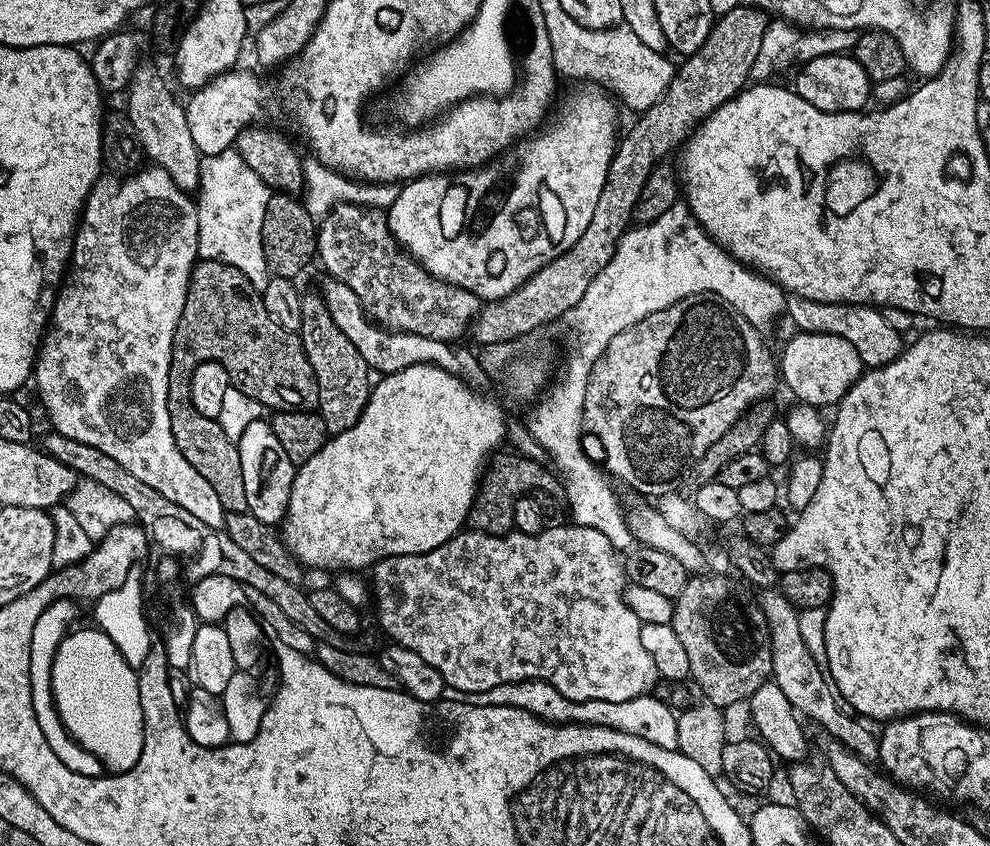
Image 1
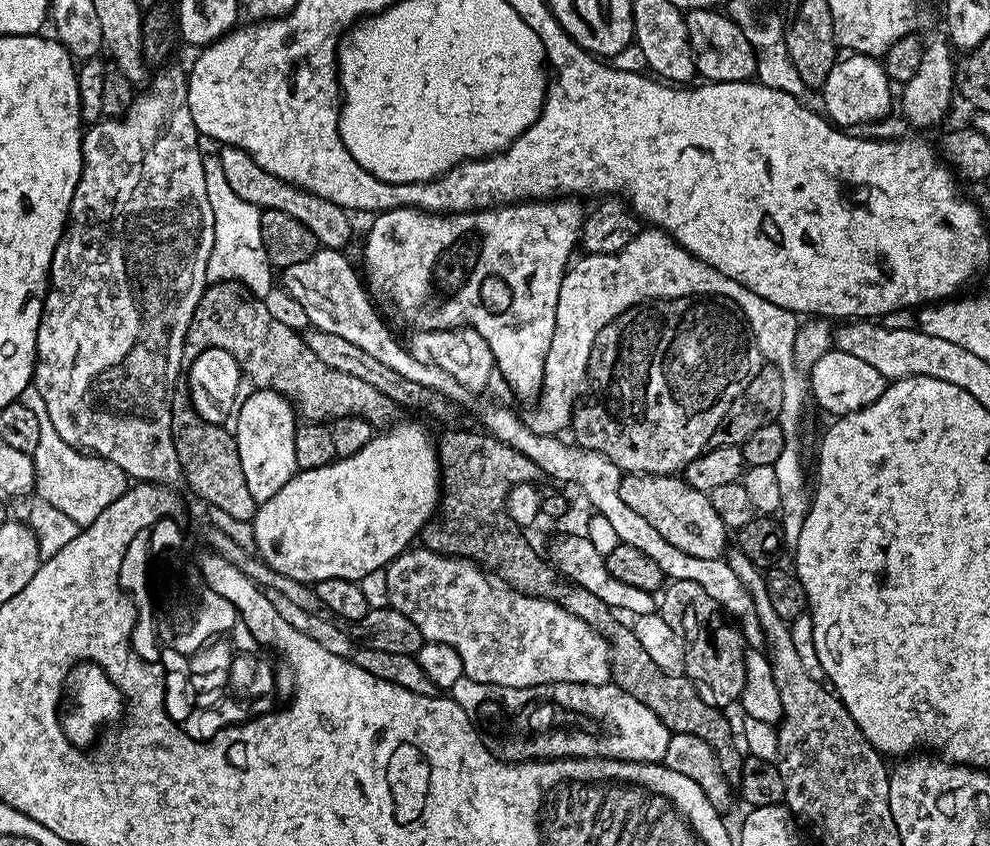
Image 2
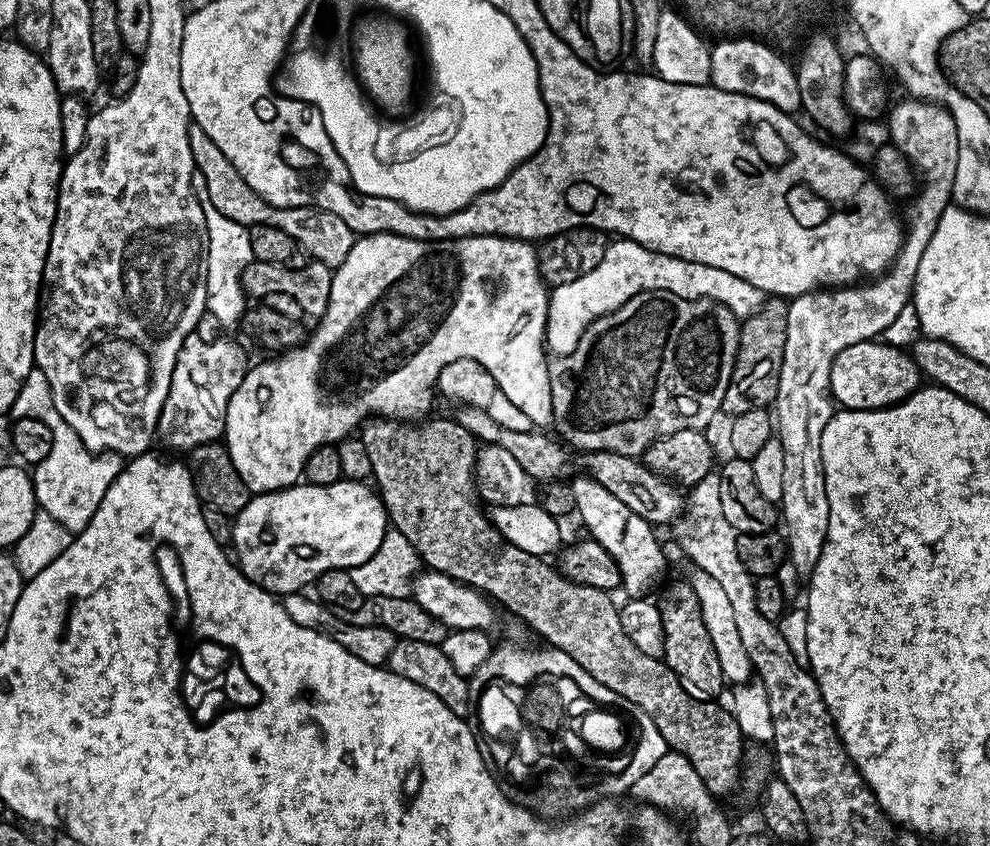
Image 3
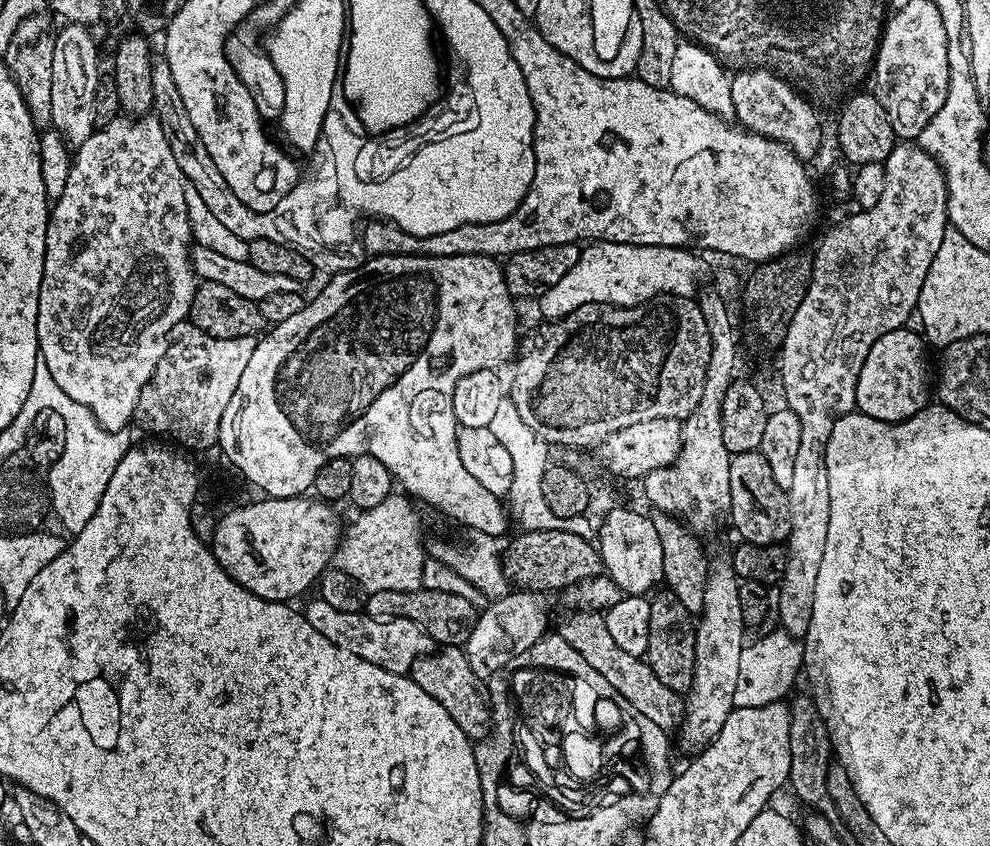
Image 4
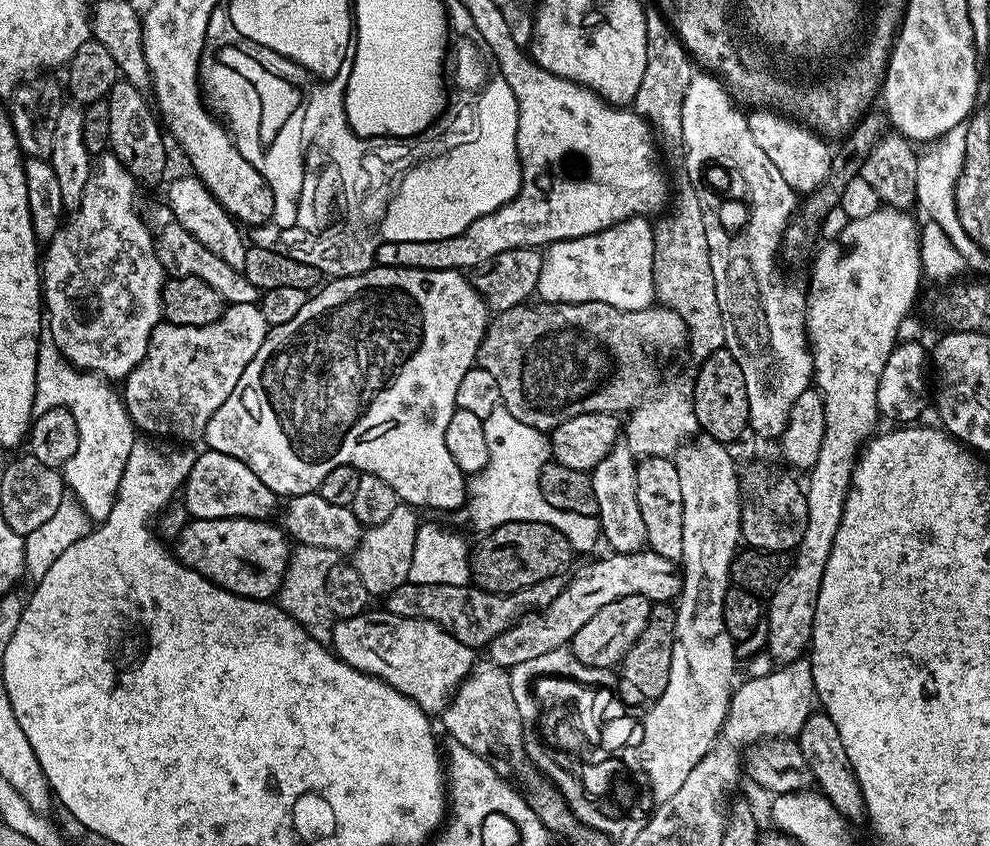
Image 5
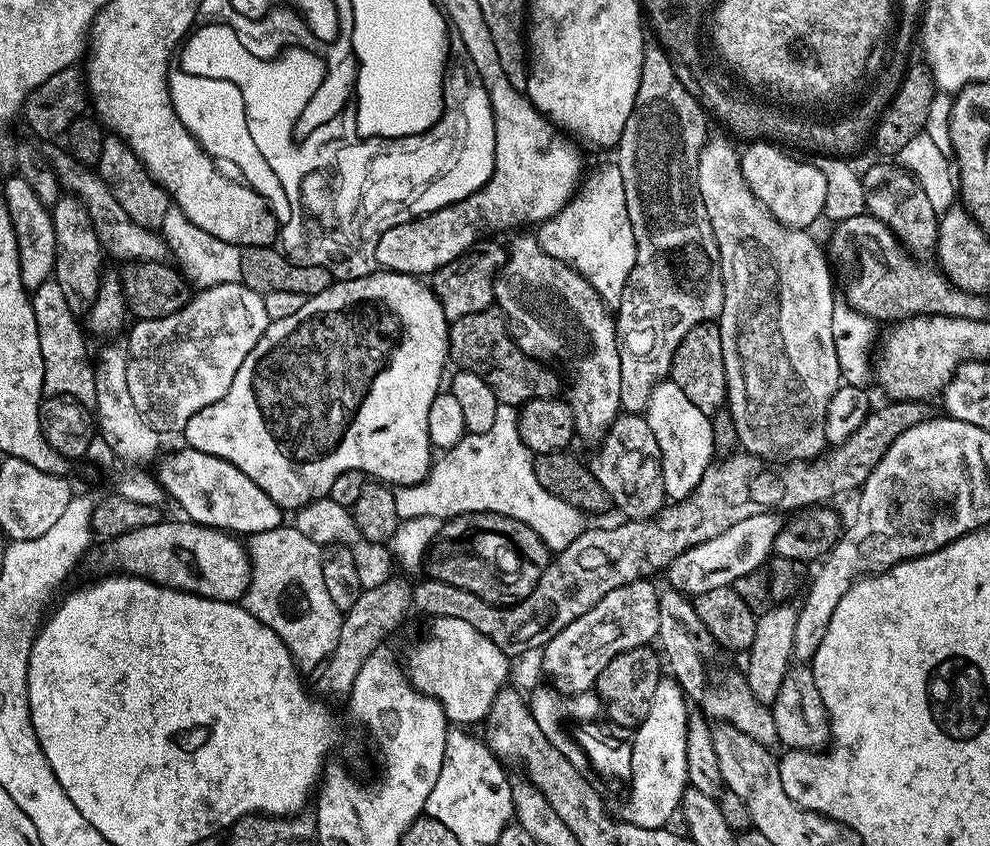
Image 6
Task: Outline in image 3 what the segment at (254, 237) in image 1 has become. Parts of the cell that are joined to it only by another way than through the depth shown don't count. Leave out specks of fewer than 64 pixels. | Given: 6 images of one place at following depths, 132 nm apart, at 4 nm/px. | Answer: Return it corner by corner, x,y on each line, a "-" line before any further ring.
196,171
192,176
192,185
196,191
196,197
200,199
202,214
206,214
206,230
208,231
208,259
204,270
207,315
213,316
220,324
239,325
246,311
244,271
253,261
248,228
244,224
218,214
218,210
214,210
214,202
210,202
210,194
206,192
206,178
200,172

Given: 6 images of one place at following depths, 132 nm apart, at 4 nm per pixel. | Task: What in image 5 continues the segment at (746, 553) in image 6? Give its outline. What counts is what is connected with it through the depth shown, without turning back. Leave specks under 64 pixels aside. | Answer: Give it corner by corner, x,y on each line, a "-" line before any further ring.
651,550
633,553
611,553
596,561
586,572
564,586
554,602
520,618
514,626
505,627
488,645
489,661
505,670
522,662
533,661
543,654
569,645
574,634
590,622
602,607
618,598
639,594
652,603
671,603
683,588
683,577
675,561

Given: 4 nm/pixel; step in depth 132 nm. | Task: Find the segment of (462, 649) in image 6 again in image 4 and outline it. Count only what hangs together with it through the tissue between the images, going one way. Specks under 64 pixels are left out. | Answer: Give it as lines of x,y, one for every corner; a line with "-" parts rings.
313,598
308,605
303,605
302,611
306,622
310,622
318,634
326,634
334,646
342,646
342,650
350,650
350,654
358,654
358,658
366,658
366,662
374,662
374,666
382,666
382,670
390,670
399,676
409,675
414,662
434,648
428,631
418,626
418,622
410,622
406,618
385,620
364,612
334,610
334,606
319,598

